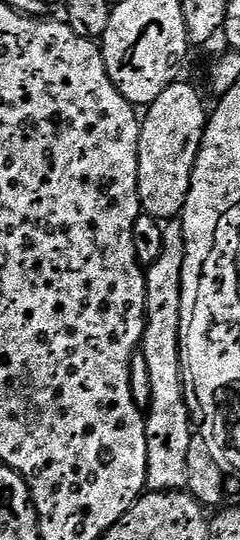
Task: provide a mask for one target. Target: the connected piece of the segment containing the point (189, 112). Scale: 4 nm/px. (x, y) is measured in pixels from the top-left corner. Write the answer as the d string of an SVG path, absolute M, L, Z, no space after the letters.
M176 80L171 85L165 88L165 92L161 92L161 96L157 96L157 100L152 102L150 106L146 107L145 113L141 118L141 125L139 127L139 204L144 215L147 214L151 218L163 218L162 220L175 220L182 215L183 205L189 196L189 184L193 176L193 168L197 160L197 152L201 148L201 140L203 133L207 127L207 120L209 117L208 107L203 107L203 98L190 86L189 83L183 82L184 80Z

